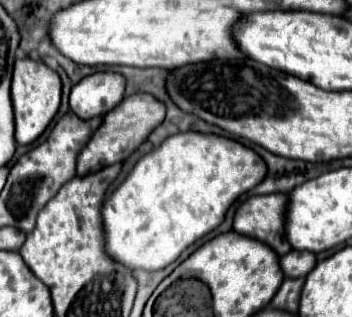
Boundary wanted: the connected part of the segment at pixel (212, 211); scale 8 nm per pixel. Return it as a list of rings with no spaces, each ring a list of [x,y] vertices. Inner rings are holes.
[[[177,133],[167,137],[157,149],[147,153],[103,205],[103,225],[107,253],[129,269],[157,271],[173,263],[189,245],[211,233],[225,219],[227,209],[247,191],[263,181],[267,165],[243,143],[215,133]]]

